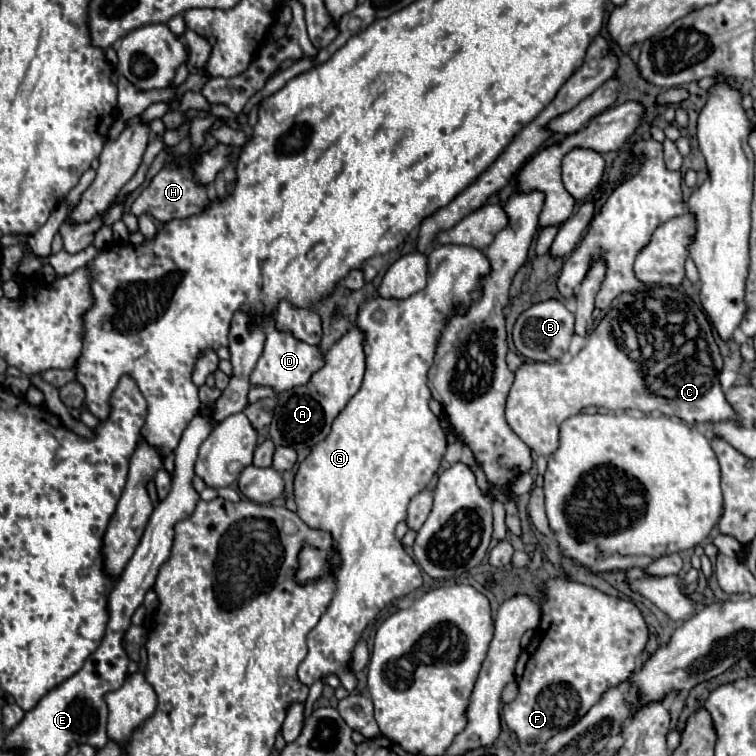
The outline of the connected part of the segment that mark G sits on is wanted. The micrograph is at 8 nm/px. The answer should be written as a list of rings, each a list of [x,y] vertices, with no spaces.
[[[438,245],[428,253],[428,281],[422,291],[406,299],[372,297],[358,309],[356,327],[364,333],[366,353],[362,385],[332,423],[330,435],[300,463],[294,479],[296,513],[312,529],[330,531],[336,539],[336,551],[342,557],[342,567],[336,571],[336,593],[332,603],[320,617],[320,623],[308,633],[308,655],[298,669],[298,677],[304,685],[312,685],[316,679],[336,673],[342,685],[348,691],[354,691],[356,677],[348,669],[354,645],[368,621],[376,617],[388,601],[408,595],[422,585],[420,567],[404,553],[402,543],[394,537],[394,529],[398,521],[406,517],[408,501],[426,489],[446,451],[446,433],[440,427],[440,419],[428,407],[428,401],[432,399],[428,369],[432,367],[440,333],[452,315],[464,315],[468,307],[480,299],[482,279],[488,273],[490,261],[484,251],[468,245]]]

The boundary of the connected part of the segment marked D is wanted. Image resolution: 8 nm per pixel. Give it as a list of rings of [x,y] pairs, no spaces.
[[[270,327],[264,351],[250,375],[250,381],[252,385],[268,385],[278,393],[282,393],[296,385],[304,385],[312,377],[312,373],[316,373],[316,369],[320,369],[322,365],[324,365],[324,355],[318,345],[308,345],[296,339],[290,331],[280,331],[276,327]]]

